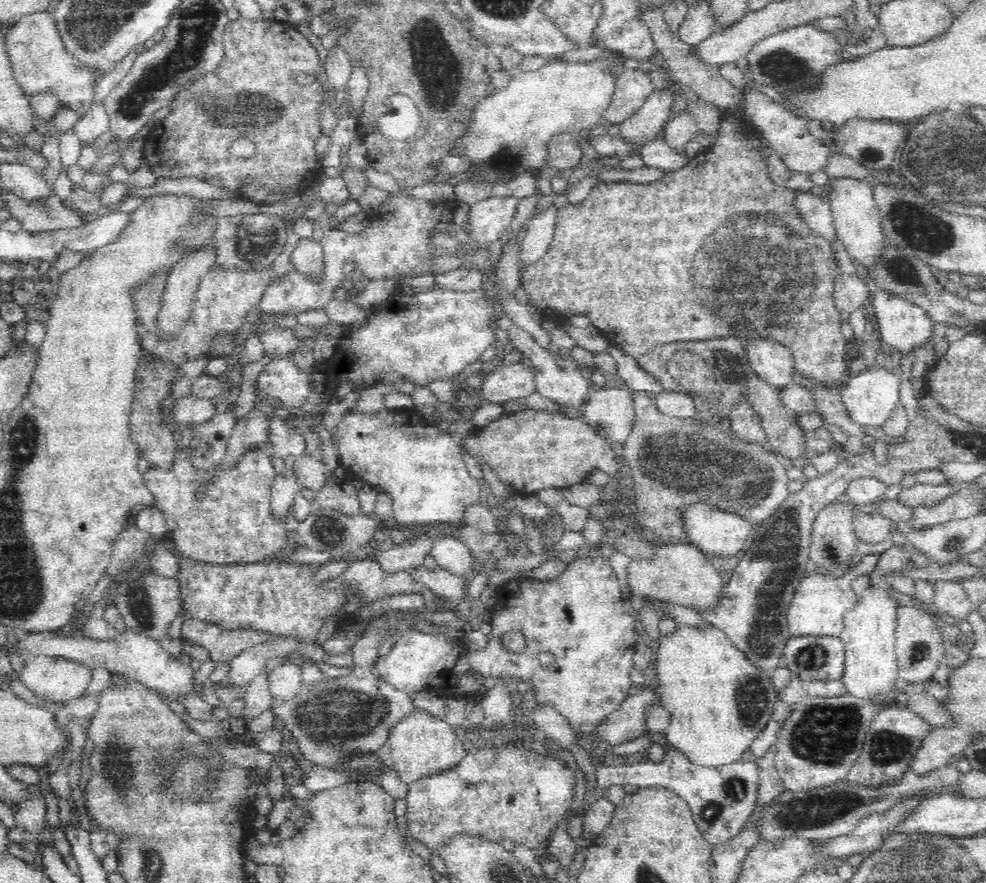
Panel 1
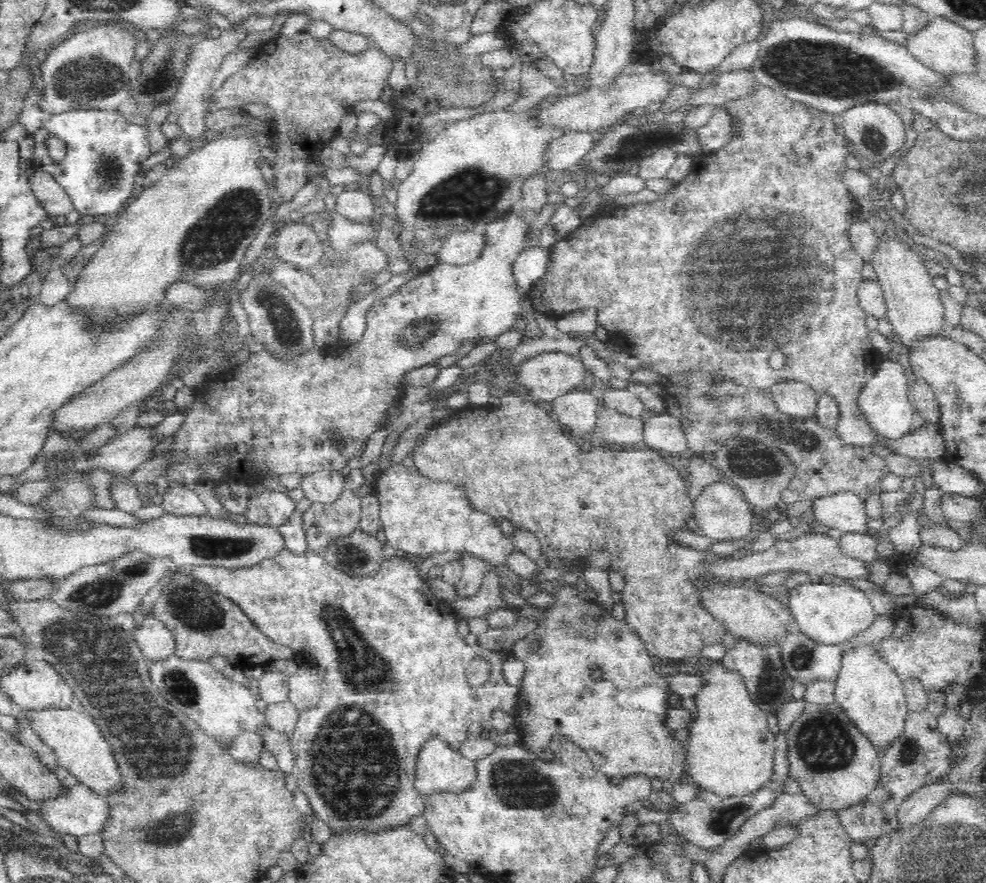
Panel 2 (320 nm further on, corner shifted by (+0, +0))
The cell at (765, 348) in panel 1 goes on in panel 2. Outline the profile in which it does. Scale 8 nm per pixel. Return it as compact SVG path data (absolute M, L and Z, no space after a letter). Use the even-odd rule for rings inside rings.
M788 379L769 386L778 410L792 417L814 417L819 394L812 385Z

